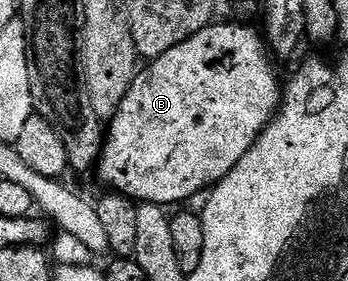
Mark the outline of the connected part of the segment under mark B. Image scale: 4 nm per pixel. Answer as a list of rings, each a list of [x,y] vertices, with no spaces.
[[[211,23],[205,29],[200,30],[196,35],[192,35],[184,43],[172,47],[172,51],[164,51],[164,55],[153,58],[147,67],[139,68],[134,77],[132,87],[128,87],[128,95],[124,95],[124,103],[116,111],[116,115],[110,118],[108,128],[104,133],[102,142],[102,155],[96,162],[96,173],[102,176],[102,181],[113,192],[122,193],[125,197],[131,197],[136,203],[148,205],[161,205],[171,207],[178,205],[181,201],[186,201],[189,197],[194,197],[197,193],[205,194],[207,190],[225,179],[229,173],[248,155],[248,151],[258,142],[258,136],[265,131],[274,120],[274,114],[278,112],[278,107],[282,103],[284,96],[283,86],[278,86],[278,73],[274,70],[275,62],[272,54],[264,40],[263,34],[254,29],[249,29],[246,25],[218,25]]]

